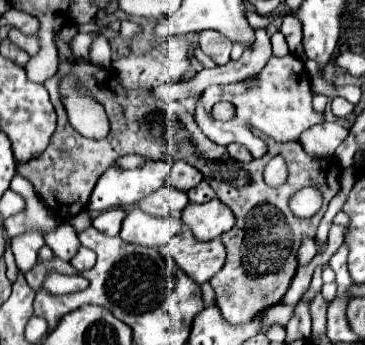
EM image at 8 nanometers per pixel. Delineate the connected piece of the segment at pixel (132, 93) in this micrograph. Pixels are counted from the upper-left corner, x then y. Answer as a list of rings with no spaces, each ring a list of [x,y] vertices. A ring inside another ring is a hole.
[[[65,62],[59,66],[57,70],[57,76],[47,80],[45,82],[45,88],[51,96],[51,102],[53,106],[57,108],[57,130],[53,132],[51,136],[51,144],[49,148],[35,160],[31,162],[25,162],[25,164],[19,164],[17,166],[17,172],[21,176],[25,176],[37,190],[37,194],[43,198],[43,202],[63,220],[71,220],[73,216],[77,216],[81,210],[87,208],[87,202],[89,202],[89,196],[99,180],[99,176],[119,158],[119,156],[125,156],[125,154],[139,154],[143,158],[149,158],[149,160],[169,160],[169,162],[177,162],[177,160],[185,160],[189,162],[191,166],[195,166],[203,178],[211,184],[211,188],[215,190],[217,198],[227,204],[231,208],[231,212],[235,214],[235,226],[221,236],[225,248],[227,248],[227,260],[221,268],[219,274],[215,274],[211,278],[211,286],[215,288],[215,300],[217,300],[217,308],[221,310],[223,318],[231,324],[245,324],[247,320],[251,320],[255,314],[275,306],[287,292],[289,284],[291,284],[291,278],[295,276],[295,270],[297,270],[297,250],[303,242],[303,238],[315,238],[315,232],[317,232],[317,226],[329,206],[329,200],[341,190],[339,186],[339,164],[333,156],[329,158],[313,158],[309,154],[305,154],[303,146],[299,142],[285,142],[283,144],[283,158],[285,158],[285,164],[287,164],[287,180],[285,184],[281,184],[279,188],[271,188],[265,184],[263,180],[263,168],[265,168],[265,162],[269,158],[273,158],[277,152],[275,152],[275,146],[273,146],[273,152],[269,152],[265,158],[259,158],[259,160],[251,160],[247,164],[243,162],[237,162],[233,160],[229,154],[227,154],[227,148],[225,146],[219,146],[215,142],[211,142],[197,126],[195,118],[191,112],[187,112],[179,102],[161,102],[161,100],[155,100],[147,90],[127,90],[121,86],[119,78],[111,72],[111,70],[103,70],[103,68],[97,68],[95,64],[91,62]],[[63,76],[75,76],[81,86],[105,108],[107,116],[109,116],[109,122],[111,122],[111,132],[107,138],[103,140],[89,140],[85,136],[81,136],[67,120],[67,112],[63,108],[63,102],[61,102],[61,94],[59,94],[59,80]],[[311,184],[317,184],[323,192],[323,206],[321,206],[321,212],[317,212],[313,218],[307,218],[307,220],[301,220],[301,218],[295,218],[289,210],[289,198],[303,186],[311,186]]]

